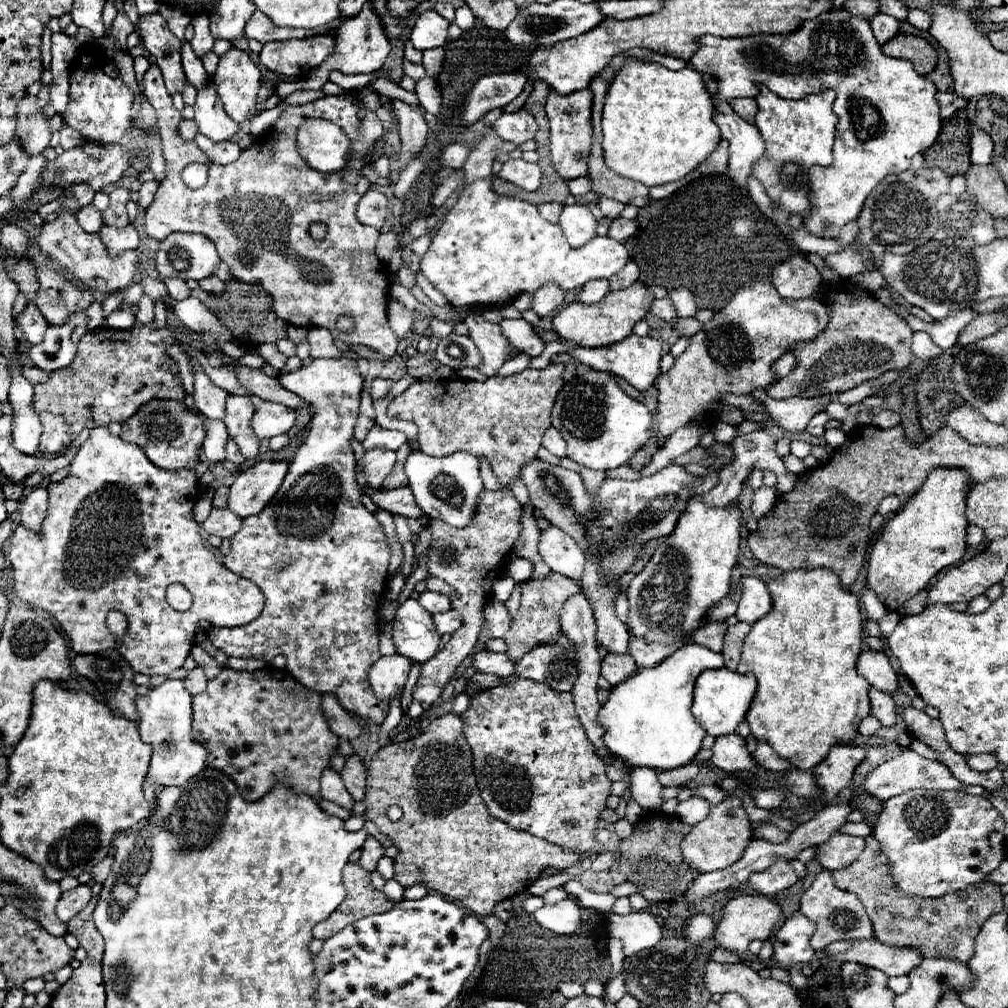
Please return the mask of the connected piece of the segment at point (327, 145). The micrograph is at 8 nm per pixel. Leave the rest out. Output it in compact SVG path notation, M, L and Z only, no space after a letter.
M306 119L298 129L298 151L316 171L334 173L344 169L348 149L348 137L332 121Z

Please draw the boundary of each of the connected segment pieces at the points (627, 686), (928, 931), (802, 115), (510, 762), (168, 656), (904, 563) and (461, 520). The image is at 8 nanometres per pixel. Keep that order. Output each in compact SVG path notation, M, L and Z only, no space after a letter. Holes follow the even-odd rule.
M686 643L668 659L652 669L642 669L628 681L610 689L610 699L602 705L600 725L606 727L606 747L632 767L650 767L656 771L676 769L690 763L700 751L706 731L690 713L696 677L706 669L724 667L720 653L702 645Z
M874 835L866 837L864 851L850 867L832 871L832 875L838 889L852 891L860 897L872 919L874 933L880 943L892 947L912 947L918 949L922 957L946 957L968 963L974 955L974 939L982 923L990 915L998 913L1004 903L1000 887L990 881L972 883L962 891L936 899L902 895L898 887L894 887L894 879L890 879L890 863L886 855L882 855L880 843L874 839Z
M760 89L758 115L754 125L766 141L766 153L754 167L754 177L764 185L764 191L772 199L776 207L780 207L788 215L800 215L806 219L810 215L810 185L808 171L814 165L830 165L832 163L832 145L838 117L832 111L836 91L828 89L818 95L808 95L806 99L790 101L774 95L768 89Z
M510 677L492 689L476 691L470 697L470 707L460 717L464 719L464 737L474 755L478 787L490 813L514 829L582 855L588 853L596 843L594 831L598 829L600 813L606 809L612 781L606 775L604 761L586 739L574 711L572 693L558 693L532 679Z
M94 427L94 429L90 429L90 437L82 443L80 451L76 453L76 457L70 463L70 475L62 483L50 483L50 487L48 487L50 505L48 505L48 515L46 515L46 519L42 523L40 533L28 531L28 529L24 529L20 525L20 527L16 527L16 531L10 537L8 559L12 563L14 591L16 591L18 599L22 599L24 603L32 605L34 609L44 609L50 615L54 615L56 621L60 623L66 639L70 641L72 651L78 653L78 655L94 655L94 653L100 653L100 651L106 651L106 649L116 649L130 663L130 667L132 667L134 673L144 673L144 675L168 675L170 671L182 667L184 661L186 661L186 657L190 655L190 649L194 647L198 621L206 619L206 621L210 621L212 625L218 625L218 627L240 627L240 625L246 625L246 623L254 621L260 615L262 607L264 607L264 595L262 595L262 591L252 581L248 581L244 577L238 577L232 571L228 571L216 559L216 555L206 547L204 531L202 531L202 527L192 517L194 503L198 501L198 495L200 495L198 487L200 487L200 483L198 483L196 471L190 471L190 469L164 471L164 469L156 467L154 463L150 463L150 459L144 455L144 451L138 445L122 441L120 437L112 435L108 431L108 427ZM170 583L180 583L180 585L184 585L192 593L194 603L192 603L192 607L188 611L180 613L180 611L174 611L168 605L168 601L166 601L166 589L168 589ZM112 609L124 613L126 619L128 619L128 629L126 629L124 637L112 635L110 629L108 629L108 625L106 625L106 615Z
M934 469L904 507L886 523L874 543L868 561L868 587L876 591L886 609L904 613L904 603L926 589L930 579L944 567L956 565L966 553L966 495L970 491L966 469Z
M412 451L406 461L406 475L416 503L430 519L440 519L452 527L466 527L474 517L478 497L484 491L484 483L478 471L478 459L470 453L452 453L448 457L430 457L422 451ZM462 495L462 505L454 507L452 497Z

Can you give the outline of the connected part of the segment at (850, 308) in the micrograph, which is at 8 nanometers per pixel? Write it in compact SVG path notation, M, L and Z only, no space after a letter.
M842 279L834 285L826 285L822 299L832 309L826 331L820 333L814 341L800 343L792 349L798 365L788 377L782 377L778 383L774 383L774 387L768 387L768 397L820 397L830 391L846 391L868 379L876 379L884 371L900 371L908 367L908 353L912 361L912 329L902 317L878 303L872 293Z

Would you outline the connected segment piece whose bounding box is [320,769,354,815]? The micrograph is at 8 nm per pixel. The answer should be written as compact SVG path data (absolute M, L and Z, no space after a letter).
M326 769L322 773L322 781L320 781L320 797L322 799L328 799L328 801L334 801L338 805L342 805L344 809L348 809L352 815L354 815L354 801L350 797L350 793L346 791L342 779L340 779L340 773L332 771L332 769Z

